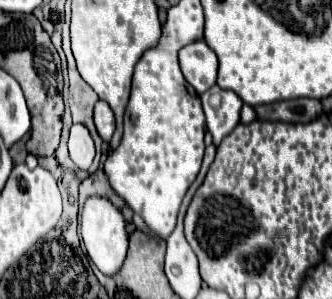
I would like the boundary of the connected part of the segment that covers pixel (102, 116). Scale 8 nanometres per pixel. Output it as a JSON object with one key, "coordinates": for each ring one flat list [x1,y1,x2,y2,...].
{"coordinates":[[99,100,95,104,95,126,97,126,99,136,105,142,109,142,115,132,115,116,113,116,113,110,109,108,109,104,103,100]]}

